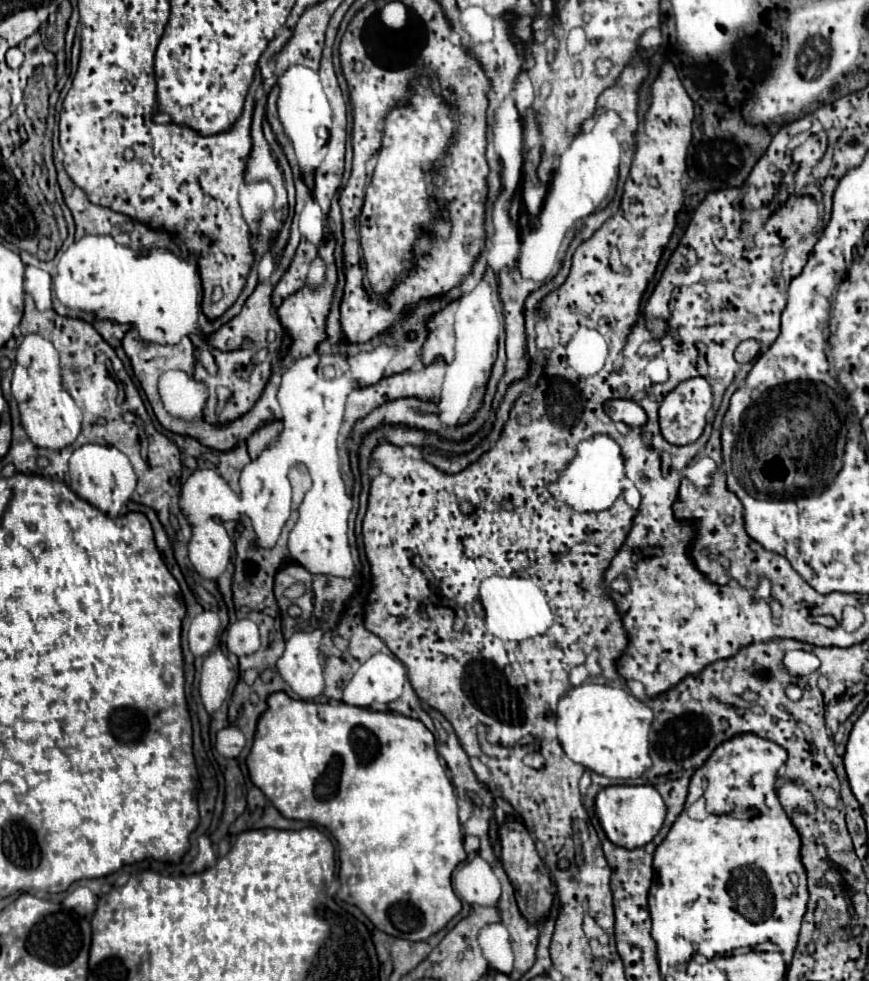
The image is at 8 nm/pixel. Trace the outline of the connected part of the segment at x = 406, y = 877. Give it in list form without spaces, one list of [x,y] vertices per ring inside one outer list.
[[[273,693],[269,699],[269,709],[263,719],[259,719],[253,749],[247,757],[247,767],[251,781],[267,795],[267,799],[285,815],[287,819],[301,819],[301,821],[313,821],[317,825],[323,825],[331,831],[331,835],[339,843],[339,859],[341,859],[341,869],[339,869],[339,881],[341,889],[337,891],[339,899],[357,905],[377,929],[401,937],[407,941],[423,941],[435,931],[441,931],[459,911],[461,911],[461,901],[453,893],[451,887],[451,873],[453,869],[465,861],[465,849],[463,849],[463,831],[461,823],[457,819],[457,795],[453,791],[451,781],[445,775],[445,769],[439,763],[439,753],[435,745],[433,733],[417,719],[409,719],[397,713],[379,713],[379,711],[367,711],[361,707],[345,705],[343,701],[329,700],[326,703],[315,701],[297,701],[291,699],[287,693]]]

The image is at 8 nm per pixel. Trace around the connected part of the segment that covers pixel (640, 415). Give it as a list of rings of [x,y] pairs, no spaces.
[[[611,399],[605,403],[605,411],[613,421],[623,421],[629,427],[643,427],[647,423],[647,413],[635,401]]]

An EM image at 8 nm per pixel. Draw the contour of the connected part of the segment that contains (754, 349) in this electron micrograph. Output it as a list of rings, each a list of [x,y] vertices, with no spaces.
[[[749,339],[749,341],[743,341],[743,343],[737,345],[735,359],[739,363],[747,363],[747,361],[753,361],[757,357],[757,353],[759,353],[759,343],[753,341],[753,339]]]

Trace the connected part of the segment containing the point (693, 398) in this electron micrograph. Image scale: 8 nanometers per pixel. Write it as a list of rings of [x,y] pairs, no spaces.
[[[703,377],[687,379],[679,383],[661,403],[659,407],[659,423],[663,437],[673,445],[689,445],[697,441],[707,423],[707,413],[711,409],[711,387]]]

